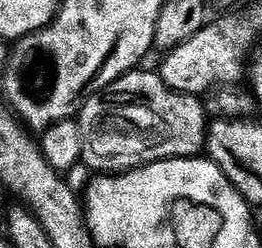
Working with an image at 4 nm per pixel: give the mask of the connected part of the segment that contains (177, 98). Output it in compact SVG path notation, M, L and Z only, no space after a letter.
M134 70L126 76L120 76L113 83L112 91L96 102L84 105L83 128L87 132L87 163L101 174L126 174L147 164L160 160L187 160L197 158L206 151L210 117L206 115L205 105L196 96L185 96L167 87L156 71L141 72Z

